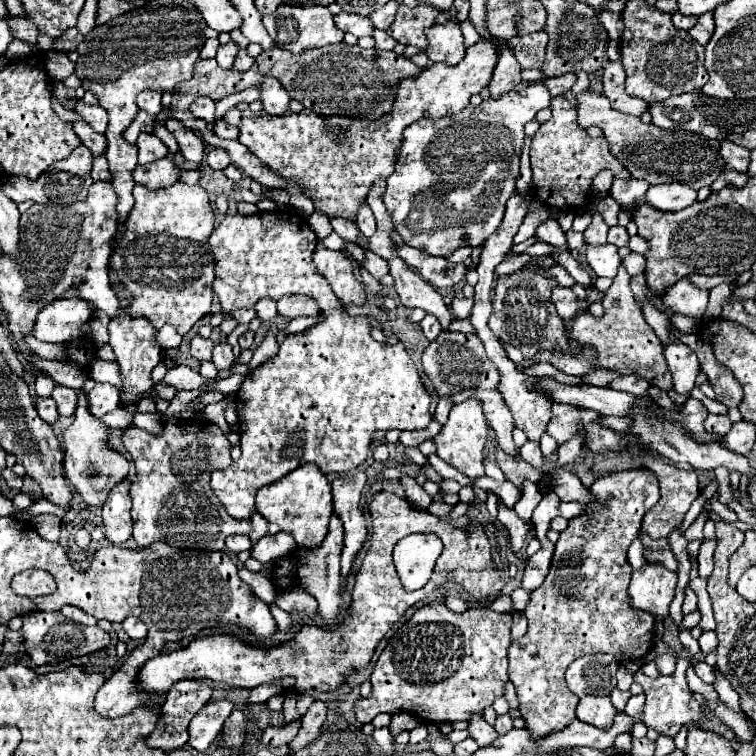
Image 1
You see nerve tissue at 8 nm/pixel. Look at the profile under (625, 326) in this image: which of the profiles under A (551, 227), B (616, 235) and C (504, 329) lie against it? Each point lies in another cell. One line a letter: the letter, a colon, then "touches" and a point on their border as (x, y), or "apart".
A: apart
B: apart
C: touches (569, 336)

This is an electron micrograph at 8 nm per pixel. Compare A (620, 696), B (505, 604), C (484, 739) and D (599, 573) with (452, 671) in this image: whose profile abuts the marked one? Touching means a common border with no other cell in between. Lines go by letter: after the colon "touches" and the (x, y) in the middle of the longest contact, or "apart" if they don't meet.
A: apart
B: touches (499, 611)
C: touches (473, 714)
D: touches (508, 661)

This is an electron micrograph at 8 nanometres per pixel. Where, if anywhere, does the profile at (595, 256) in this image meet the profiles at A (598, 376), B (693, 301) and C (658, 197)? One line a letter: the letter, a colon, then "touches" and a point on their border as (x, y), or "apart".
A: apart
B: apart
C: apart

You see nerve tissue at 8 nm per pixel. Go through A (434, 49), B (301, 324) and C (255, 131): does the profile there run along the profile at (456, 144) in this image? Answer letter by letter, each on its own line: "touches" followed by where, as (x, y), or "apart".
A: apart
B: apart
C: touches (416, 121)

